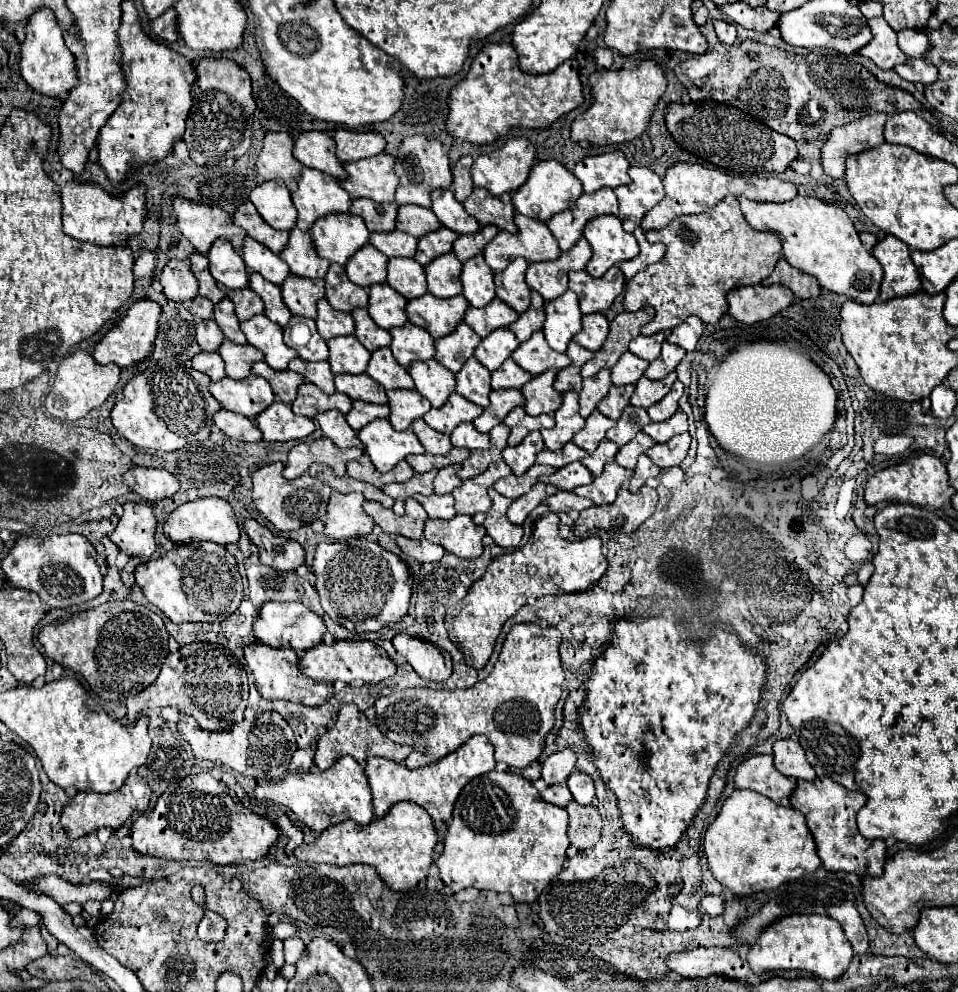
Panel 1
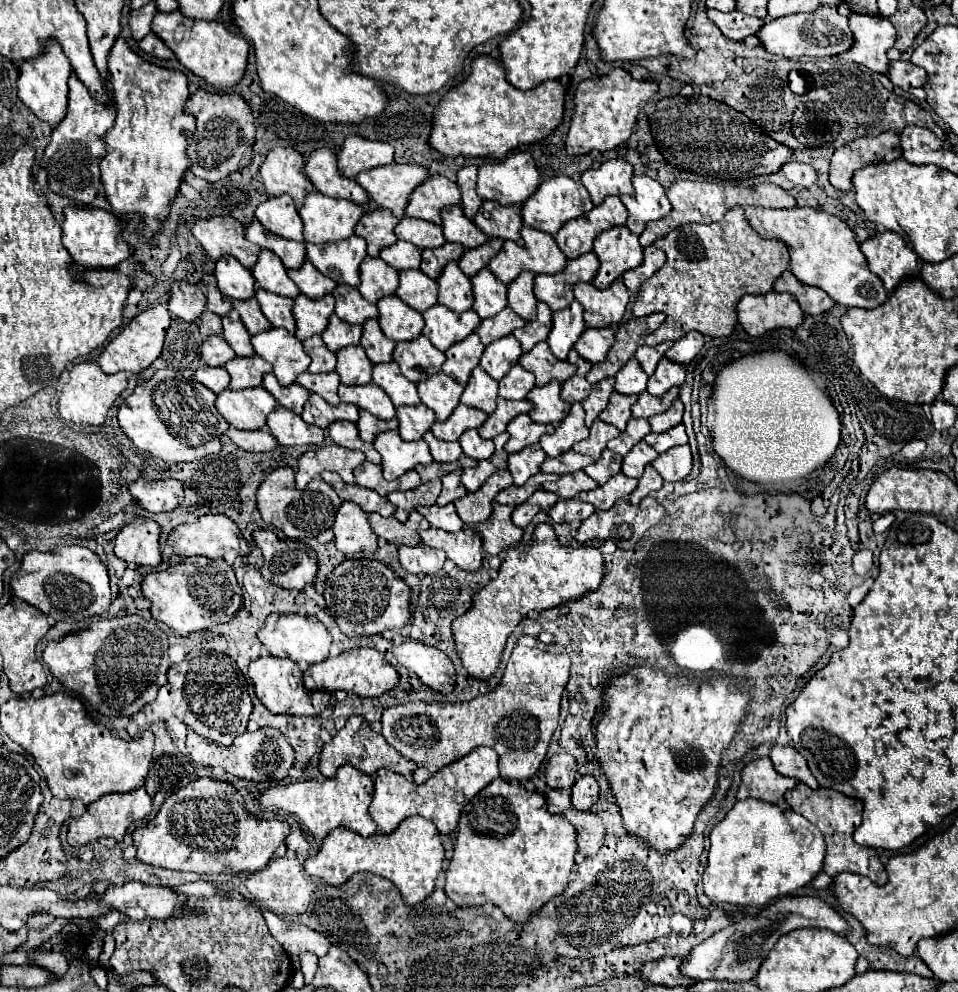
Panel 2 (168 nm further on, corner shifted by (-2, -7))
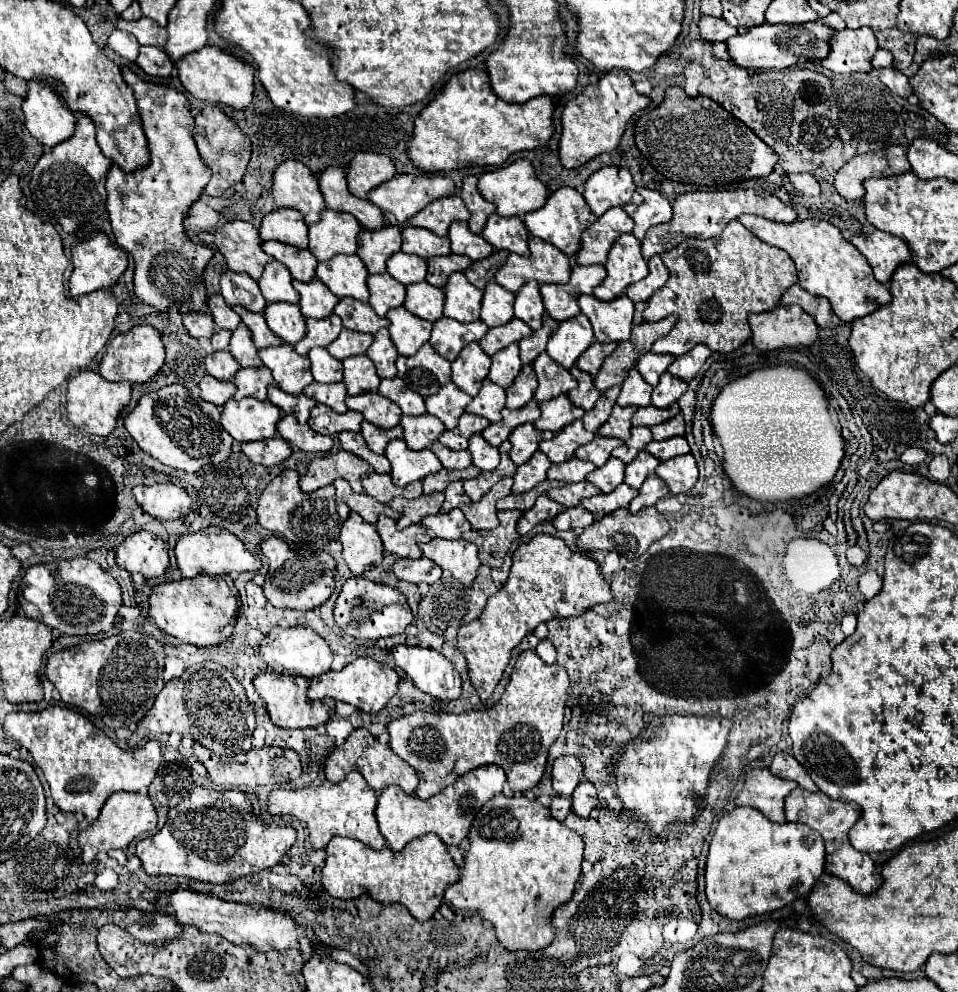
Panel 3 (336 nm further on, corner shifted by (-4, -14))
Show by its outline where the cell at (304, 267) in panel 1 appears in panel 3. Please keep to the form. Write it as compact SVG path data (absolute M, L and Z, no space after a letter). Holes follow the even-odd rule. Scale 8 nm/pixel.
M313 279L309 283L293 281L293 287L301 295L299 307L301 307L301 313L305 317L323 319L323 317L327 317L327 315L333 313L333 307L339 301L335 295L331 295L331 291L319 279Z

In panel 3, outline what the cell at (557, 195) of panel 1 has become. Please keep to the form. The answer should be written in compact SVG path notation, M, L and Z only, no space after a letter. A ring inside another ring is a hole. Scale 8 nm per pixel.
M561 187L561 189L557 189L555 193L549 195L547 203L541 209L537 209L533 213L527 213L523 217L523 223L527 225L527 229L529 229L531 235L535 235L535 237L539 237L539 239L543 239L543 241L559 247L561 251L567 251L567 247L571 245L571 257L579 249L581 233L591 223L595 223L595 221L597 221L597 215L591 211L591 207L583 199L583 195L577 189L573 189L573 187Z

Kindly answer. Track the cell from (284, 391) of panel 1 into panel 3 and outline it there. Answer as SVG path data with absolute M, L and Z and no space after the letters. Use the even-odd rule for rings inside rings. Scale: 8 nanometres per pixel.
M269 387L269 401L277 405L285 415L295 415L299 423L307 423L311 409L317 405L315 399L305 397L303 393L299 395L289 395L281 391L279 387Z

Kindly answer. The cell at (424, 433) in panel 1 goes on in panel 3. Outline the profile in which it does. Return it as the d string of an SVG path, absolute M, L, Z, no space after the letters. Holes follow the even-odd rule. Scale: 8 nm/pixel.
M435 441L431 445L431 451L439 457L439 461L445 469L465 469L471 465L469 451L453 451L453 449L447 449L445 445L441 445L439 441Z

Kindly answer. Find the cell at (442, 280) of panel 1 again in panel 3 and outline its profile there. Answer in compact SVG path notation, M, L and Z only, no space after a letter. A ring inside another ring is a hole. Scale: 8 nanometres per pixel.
M453 273L445 285L445 317L461 323L479 319L483 291L473 287L463 273Z

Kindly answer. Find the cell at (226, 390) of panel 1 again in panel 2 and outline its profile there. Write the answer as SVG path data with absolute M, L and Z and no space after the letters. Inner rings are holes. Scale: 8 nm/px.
M265 388L223 390L215 406L231 428L261 430L267 424L267 414L277 408L277 400Z

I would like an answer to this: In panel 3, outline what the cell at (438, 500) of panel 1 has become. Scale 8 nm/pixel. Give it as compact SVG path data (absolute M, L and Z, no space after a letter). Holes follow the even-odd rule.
M453 509L451 513L445 515L437 513L433 517L425 517L421 523L433 537L441 537L441 539L459 539L465 531L471 529L461 509Z

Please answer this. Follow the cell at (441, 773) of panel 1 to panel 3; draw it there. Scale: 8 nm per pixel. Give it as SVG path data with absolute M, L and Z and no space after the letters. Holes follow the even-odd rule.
M485 765L459 777L455 785L445 787L443 791L439 791L439 795L433 795L427 801L417 799L417 795L407 795L401 787L395 787L395 785L387 787L385 791L381 791L377 811L375 811L379 831L393 851L401 851L411 839L429 831L439 835L445 845L459 845L467 837L471 821L477 815L477 811L493 795L501 793L503 785L505 785L503 769L495 765Z

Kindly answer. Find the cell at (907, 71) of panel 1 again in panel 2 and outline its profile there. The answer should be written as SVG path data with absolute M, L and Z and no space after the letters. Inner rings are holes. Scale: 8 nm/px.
M905 60L889 62L887 76L901 90L911 90L911 88L917 88L917 86L923 86L925 80L927 80L927 72L923 68L911 64L911 62L905 62Z

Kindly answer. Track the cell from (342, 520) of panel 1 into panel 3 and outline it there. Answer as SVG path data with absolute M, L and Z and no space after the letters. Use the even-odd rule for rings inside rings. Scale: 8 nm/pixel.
M355 511L343 523L339 541L343 543L343 559L353 575L361 575L365 569L383 561L383 543L375 525L365 523Z

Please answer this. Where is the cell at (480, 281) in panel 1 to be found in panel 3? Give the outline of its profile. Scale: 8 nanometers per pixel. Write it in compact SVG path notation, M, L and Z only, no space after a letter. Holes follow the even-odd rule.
M491 281L483 289L483 301L481 301L481 321L487 327L505 325L513 319L513 301L515 295L507 293L499 283Z

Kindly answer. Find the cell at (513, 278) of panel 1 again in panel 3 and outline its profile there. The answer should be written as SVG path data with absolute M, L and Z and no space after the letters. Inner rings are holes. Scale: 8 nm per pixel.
M529 281L515 293L515 317L525 321L533 331L541 327L541 317L545 313L541 295L539 295L539 283Z

